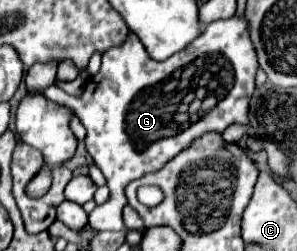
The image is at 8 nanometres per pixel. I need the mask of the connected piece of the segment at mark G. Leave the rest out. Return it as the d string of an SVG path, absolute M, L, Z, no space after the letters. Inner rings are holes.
M224 19L204 25L202 33L188 45L184 51L178 51L166 61L154 61L148 51L144 51L144 45L136 37L136 33L128 33L128 39L120 47L110 47L102 55L102 67L100 71L86 81L84 93L80 97L68 97L58 87L48 87L42 91L42 97L52 99L56 103L68 105L74 109L74 113L80 117L82 125L86 127L86 151L94 159L94 165L104 173L110 199L108 203L96 207L88 223L96 231L124 231L124 219L122 219L123 207L127 204L124 187L150 171L158 171L168 159L178 155L182 149L186 149L196 137L208 131L224 131L230 123L242 123L248 125L248 99L254 91L254 75L258 69L256 51L252 47L252 41L248 37L246 19ZM204 101L214 101L216 107L202 107ZM196 103L200 103L200 113L196 111Z

